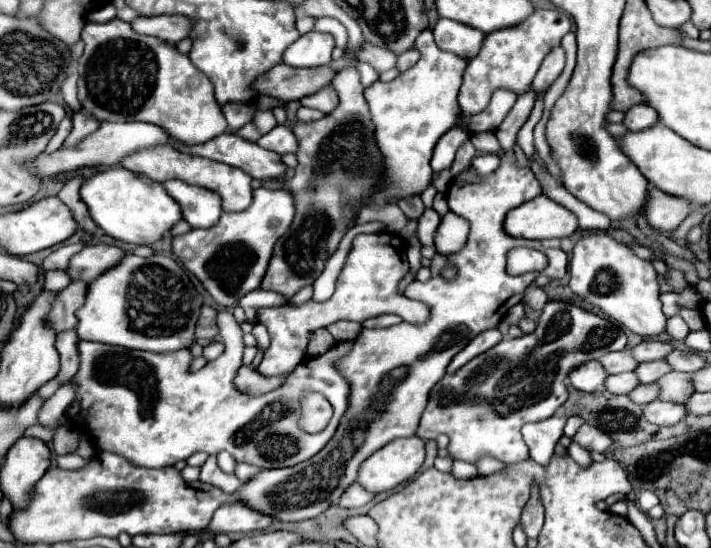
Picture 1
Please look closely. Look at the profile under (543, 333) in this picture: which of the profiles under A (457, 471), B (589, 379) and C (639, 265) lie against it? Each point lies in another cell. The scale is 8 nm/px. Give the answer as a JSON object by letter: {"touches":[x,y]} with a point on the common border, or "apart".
{"A":{"touches":[465,461]},"B":{"touches":[574,368]},"C":{"touches":[615,324]}}

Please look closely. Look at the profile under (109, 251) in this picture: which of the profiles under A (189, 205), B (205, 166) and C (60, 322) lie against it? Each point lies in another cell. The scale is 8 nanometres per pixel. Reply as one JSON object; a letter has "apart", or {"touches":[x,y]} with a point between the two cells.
{"A":"apart","B":"apart","C":{"touches":[81,280]}}

